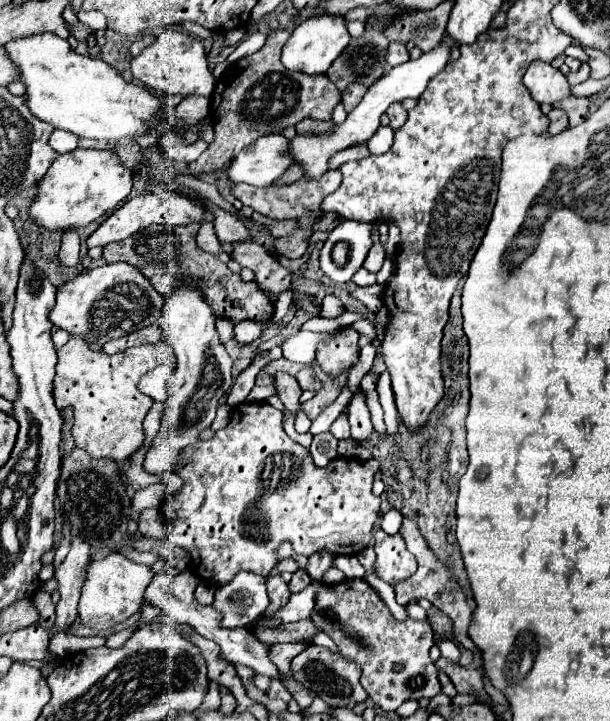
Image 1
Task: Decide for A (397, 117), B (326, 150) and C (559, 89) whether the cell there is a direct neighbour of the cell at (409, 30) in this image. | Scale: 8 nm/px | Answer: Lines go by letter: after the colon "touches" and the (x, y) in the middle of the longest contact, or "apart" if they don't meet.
A: apart
B: touches (433, 47)
C: apart

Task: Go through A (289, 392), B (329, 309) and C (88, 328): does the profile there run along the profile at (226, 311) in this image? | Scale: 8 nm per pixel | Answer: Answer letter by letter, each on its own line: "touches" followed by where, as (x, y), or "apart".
A: apart
B: apart
C: touches (141, 274)

